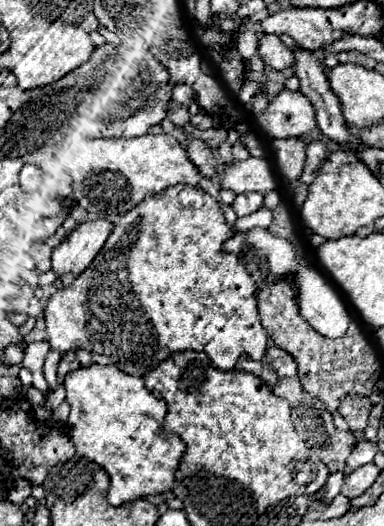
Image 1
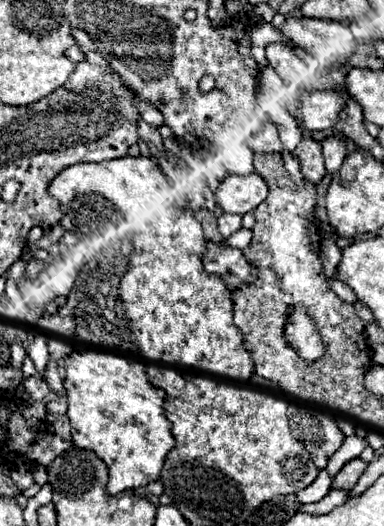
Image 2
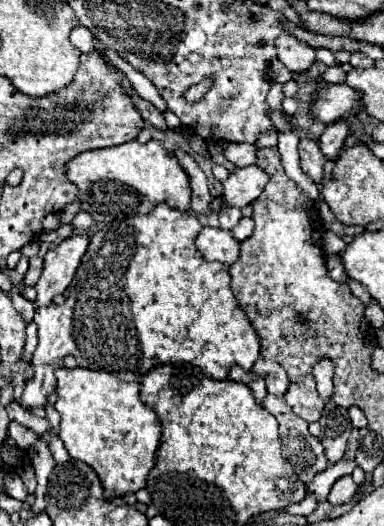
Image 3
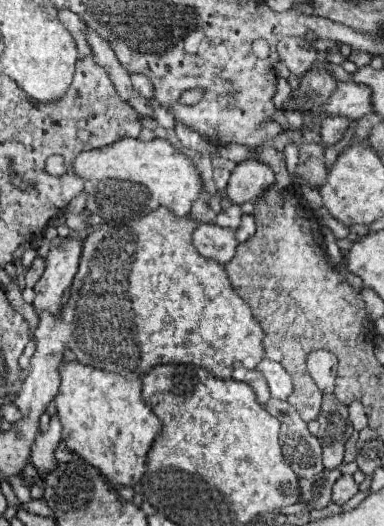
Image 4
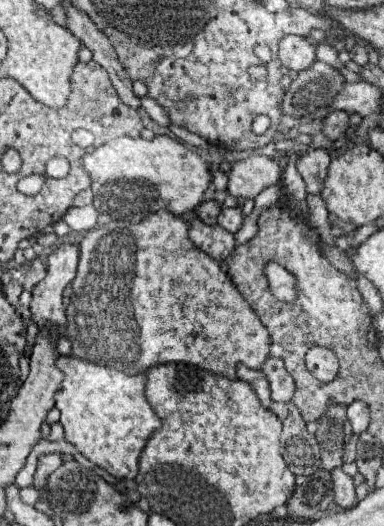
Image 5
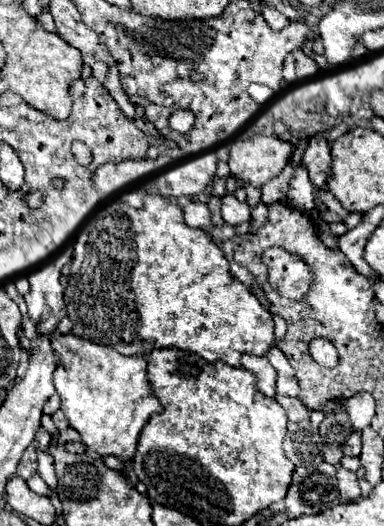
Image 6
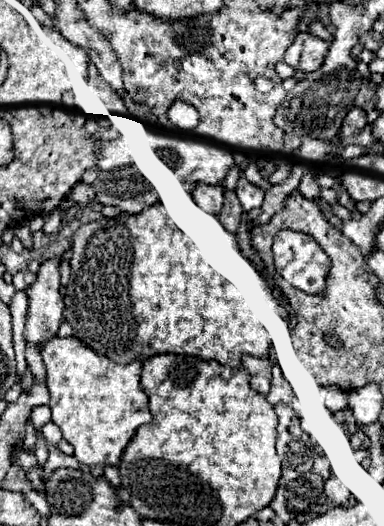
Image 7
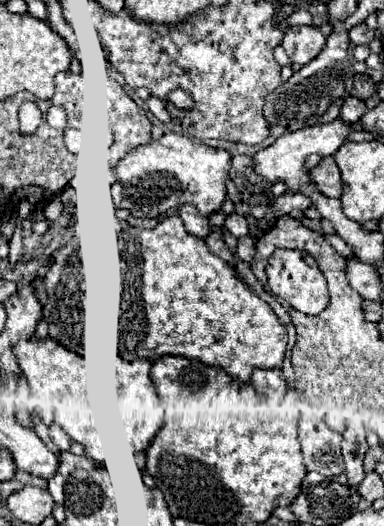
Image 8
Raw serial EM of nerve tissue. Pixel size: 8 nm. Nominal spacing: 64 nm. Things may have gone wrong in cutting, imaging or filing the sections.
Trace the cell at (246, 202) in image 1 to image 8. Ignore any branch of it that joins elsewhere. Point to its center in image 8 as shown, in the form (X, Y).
(237, 226)

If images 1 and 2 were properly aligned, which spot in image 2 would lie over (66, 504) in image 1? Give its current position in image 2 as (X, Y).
(66, 498)

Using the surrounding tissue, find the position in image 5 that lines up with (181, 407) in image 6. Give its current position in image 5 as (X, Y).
(180, 419)

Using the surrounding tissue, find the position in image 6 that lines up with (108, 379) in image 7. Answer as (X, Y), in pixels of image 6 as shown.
(114, 367)

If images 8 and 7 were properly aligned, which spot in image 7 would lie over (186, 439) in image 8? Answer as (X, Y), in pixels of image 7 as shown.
(158, 441)

